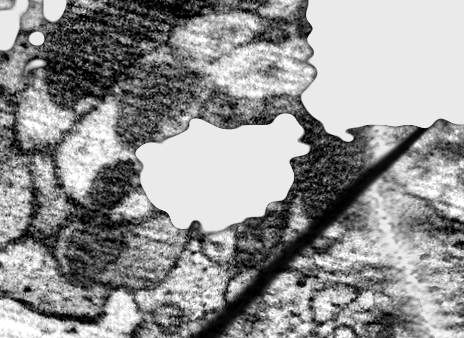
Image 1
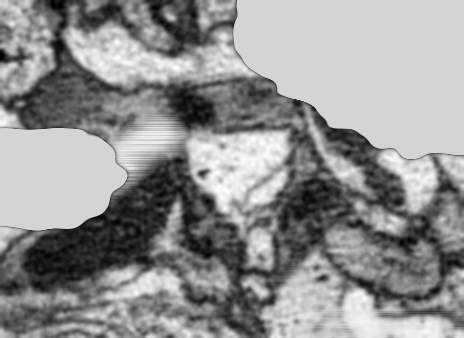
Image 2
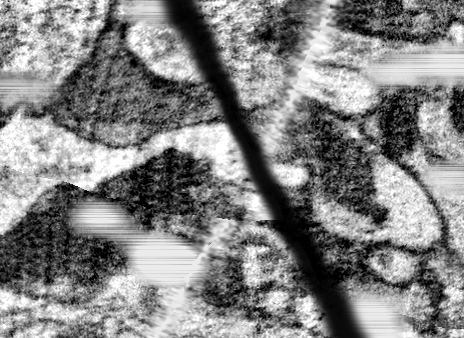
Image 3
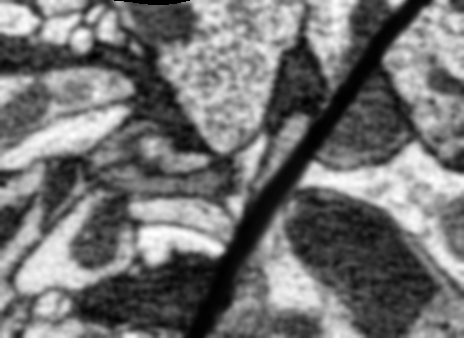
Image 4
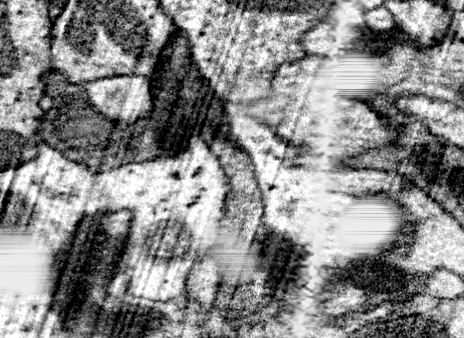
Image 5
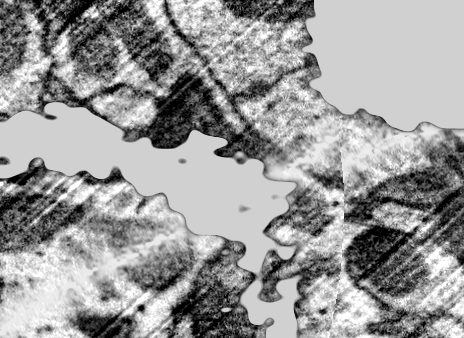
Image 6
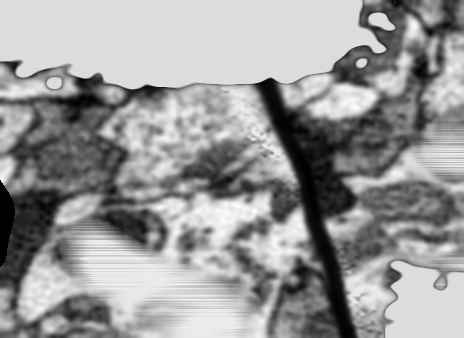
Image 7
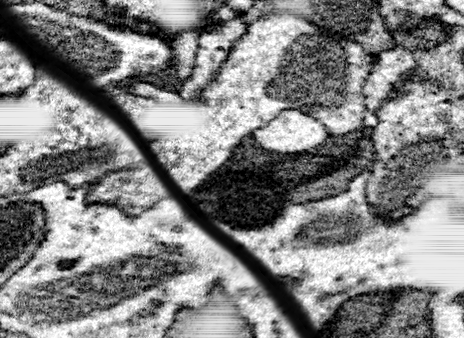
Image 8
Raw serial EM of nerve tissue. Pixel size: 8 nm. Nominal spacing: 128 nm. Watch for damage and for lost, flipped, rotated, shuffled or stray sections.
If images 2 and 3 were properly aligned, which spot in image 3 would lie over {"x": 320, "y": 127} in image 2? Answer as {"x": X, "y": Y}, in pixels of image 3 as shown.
{"x": 296, "y": 143}

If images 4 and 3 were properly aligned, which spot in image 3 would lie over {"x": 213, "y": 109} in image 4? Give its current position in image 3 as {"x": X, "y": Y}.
{"x": 257, "y": 74}

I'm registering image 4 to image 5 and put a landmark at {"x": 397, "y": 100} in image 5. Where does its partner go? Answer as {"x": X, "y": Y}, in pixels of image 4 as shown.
{"x": 71, "y": 135}

